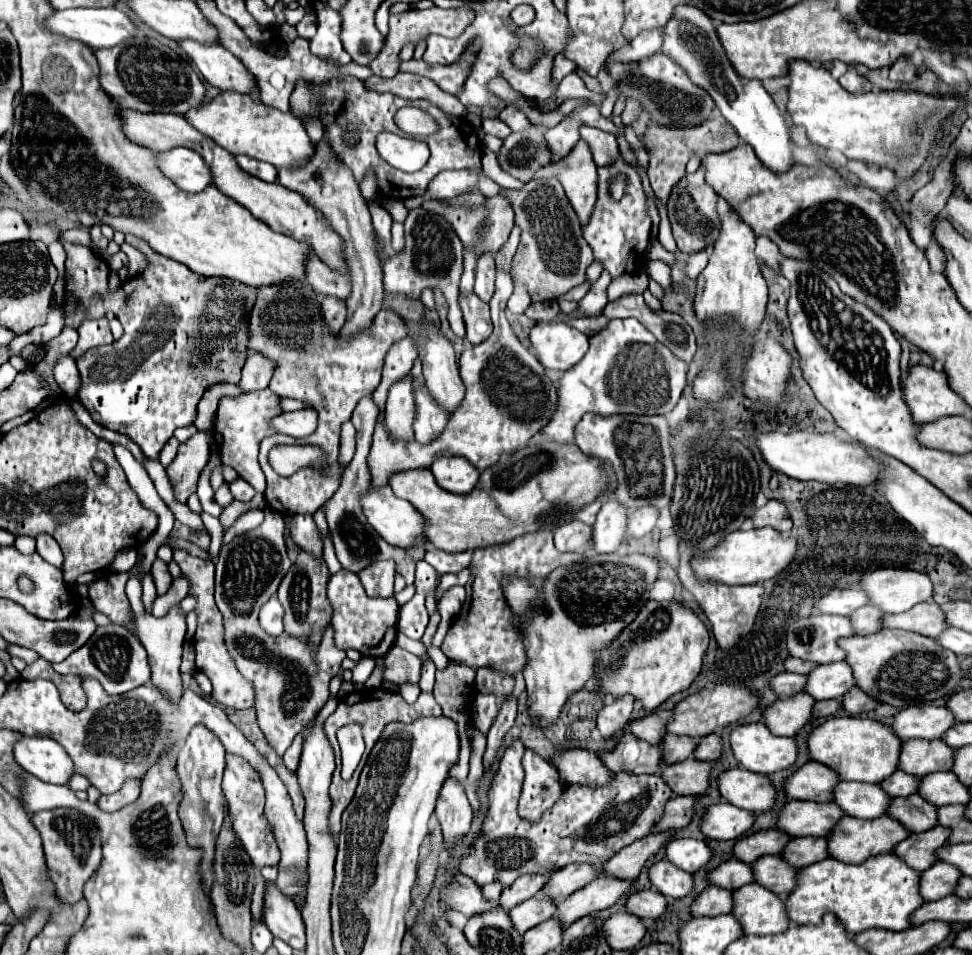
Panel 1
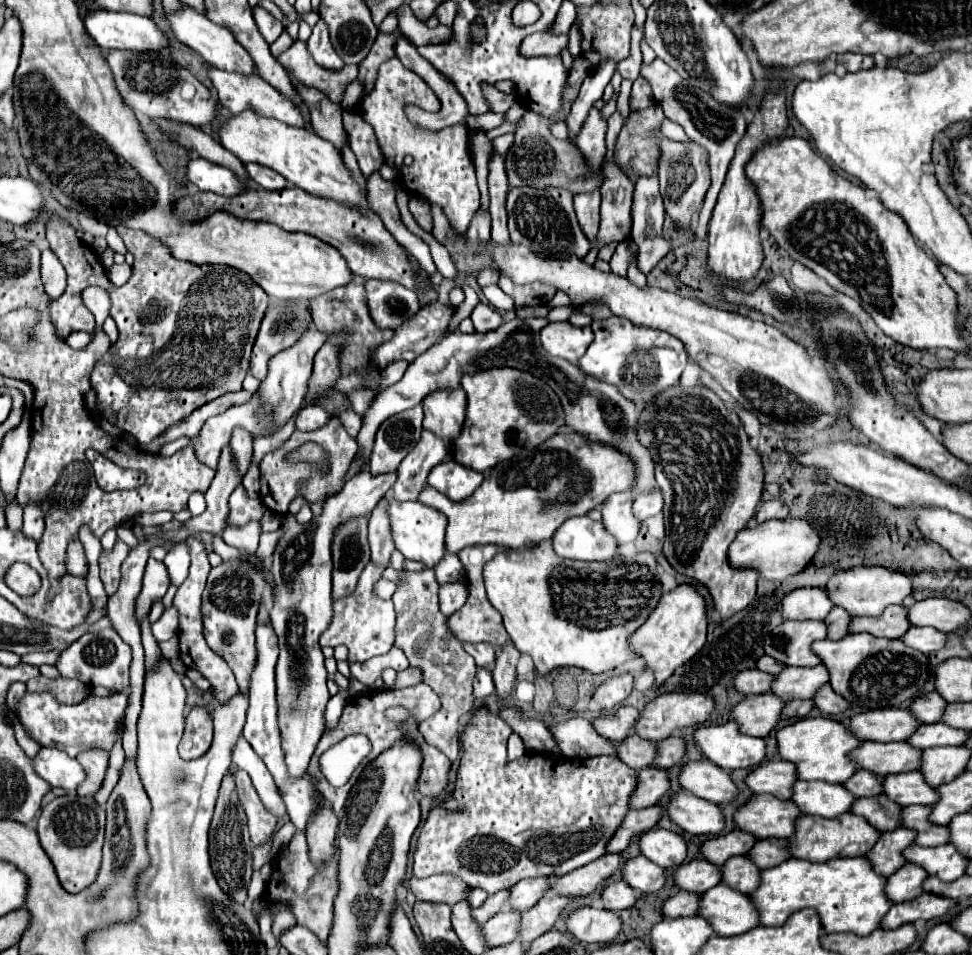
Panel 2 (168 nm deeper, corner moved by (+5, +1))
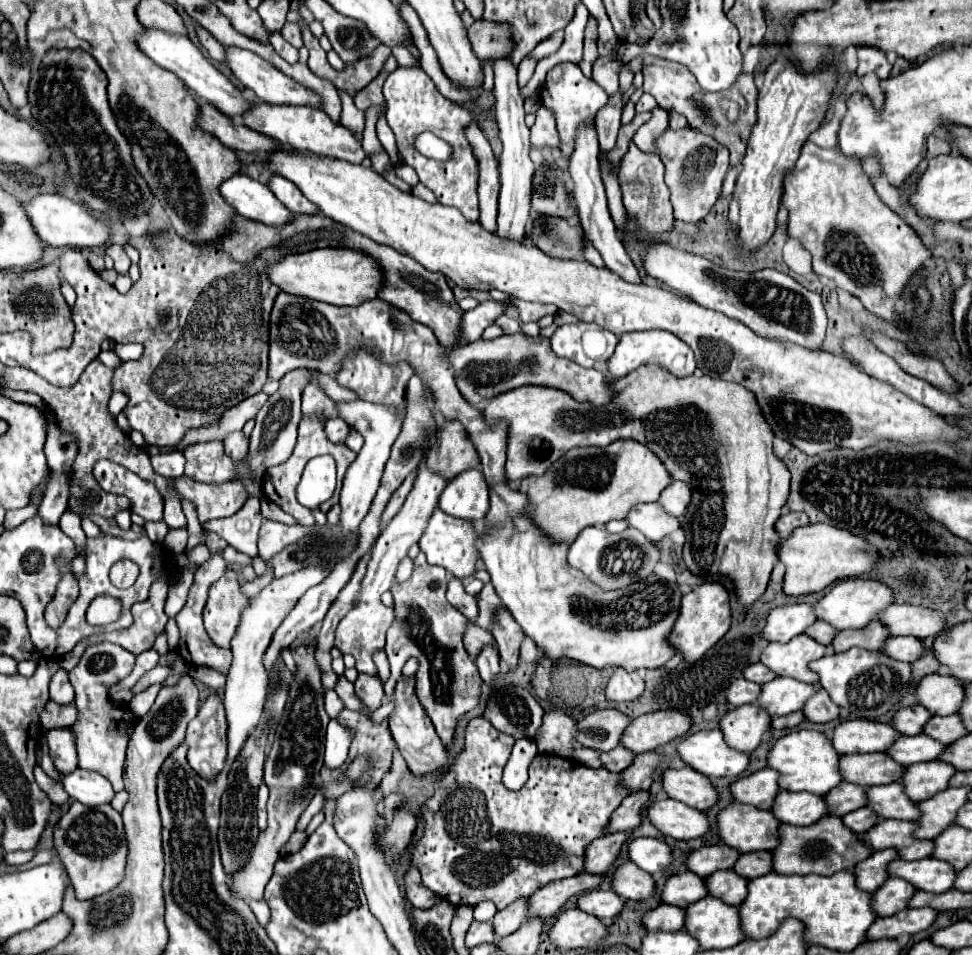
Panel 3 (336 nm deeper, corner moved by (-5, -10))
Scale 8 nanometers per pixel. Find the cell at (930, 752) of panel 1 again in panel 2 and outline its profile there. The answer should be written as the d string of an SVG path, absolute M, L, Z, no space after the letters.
M864 741L858 749L854 749L852 757L858 761L858 767L870 769L880 777L918 771L922 765L922 751L914 749L908 741L900 743Z

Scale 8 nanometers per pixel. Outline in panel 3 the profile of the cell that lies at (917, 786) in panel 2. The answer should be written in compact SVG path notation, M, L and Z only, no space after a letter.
M884 784L866 788L866 806L872 808L880 818L894 818L894 820L918 820L920 810L916 808L916 802L912 802L902 786L896 784Z

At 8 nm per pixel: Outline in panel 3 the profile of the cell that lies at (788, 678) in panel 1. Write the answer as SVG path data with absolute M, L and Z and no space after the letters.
M738 678L726 688L726 700L728 700L730 706L750 704L750 702L756 700L758 692L760 692L760 684L752 684L744 678Z

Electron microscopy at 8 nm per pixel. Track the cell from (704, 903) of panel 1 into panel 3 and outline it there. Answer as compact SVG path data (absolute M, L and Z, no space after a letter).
M660 904L658 908L648 910L642 916L642 926L648 932L658 932L658 930L676 932L676 930L682 930L684 928L684 910L676 908L676 906Z

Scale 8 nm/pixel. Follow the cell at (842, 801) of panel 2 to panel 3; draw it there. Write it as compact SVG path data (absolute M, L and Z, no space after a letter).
M780 792L774 798L772 814L782 824L808 826L828 814L824 798L810 792Z

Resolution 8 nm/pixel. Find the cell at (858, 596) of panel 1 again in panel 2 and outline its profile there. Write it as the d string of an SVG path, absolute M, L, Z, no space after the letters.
M802 587L792 591L782 601L784 619L826 619L834 603L824 589Z

